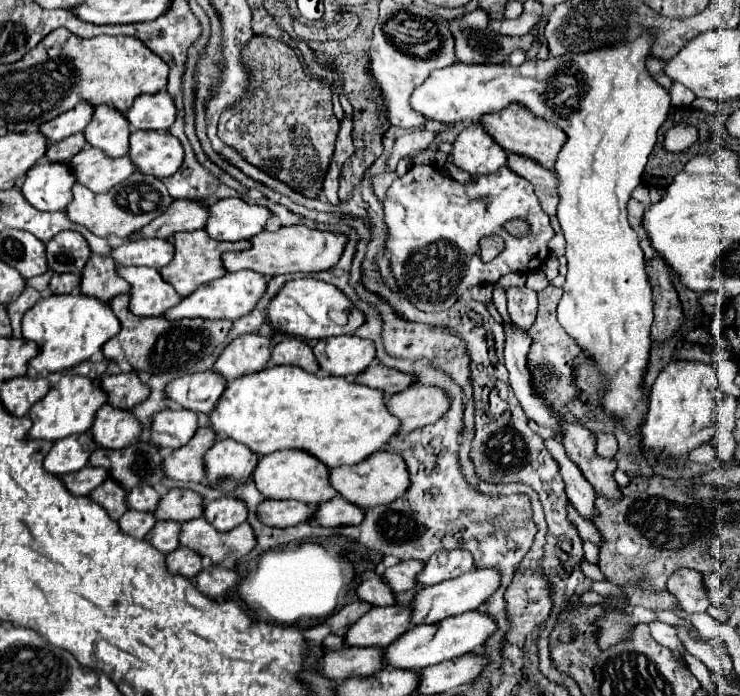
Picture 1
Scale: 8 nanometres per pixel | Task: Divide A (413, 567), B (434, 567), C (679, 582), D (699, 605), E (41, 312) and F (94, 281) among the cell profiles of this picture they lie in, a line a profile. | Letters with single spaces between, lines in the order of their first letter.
A
B
C D
E
F

